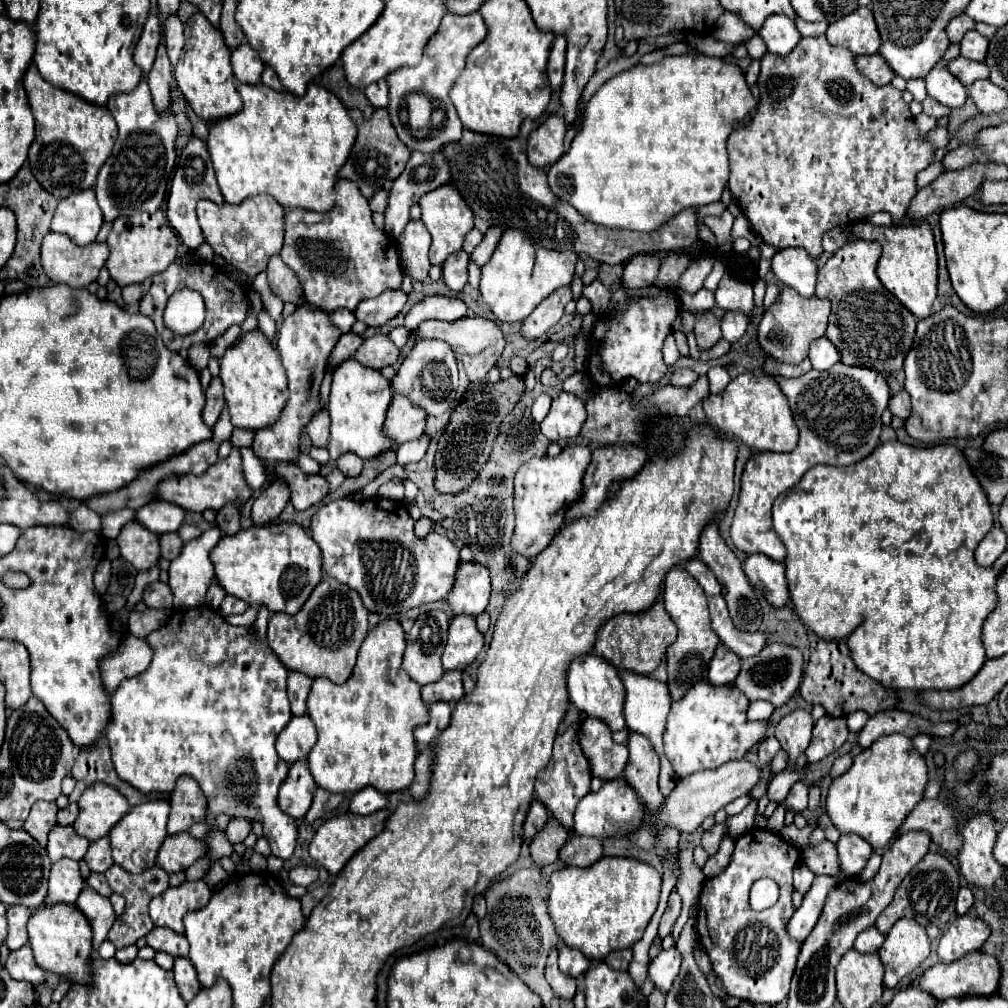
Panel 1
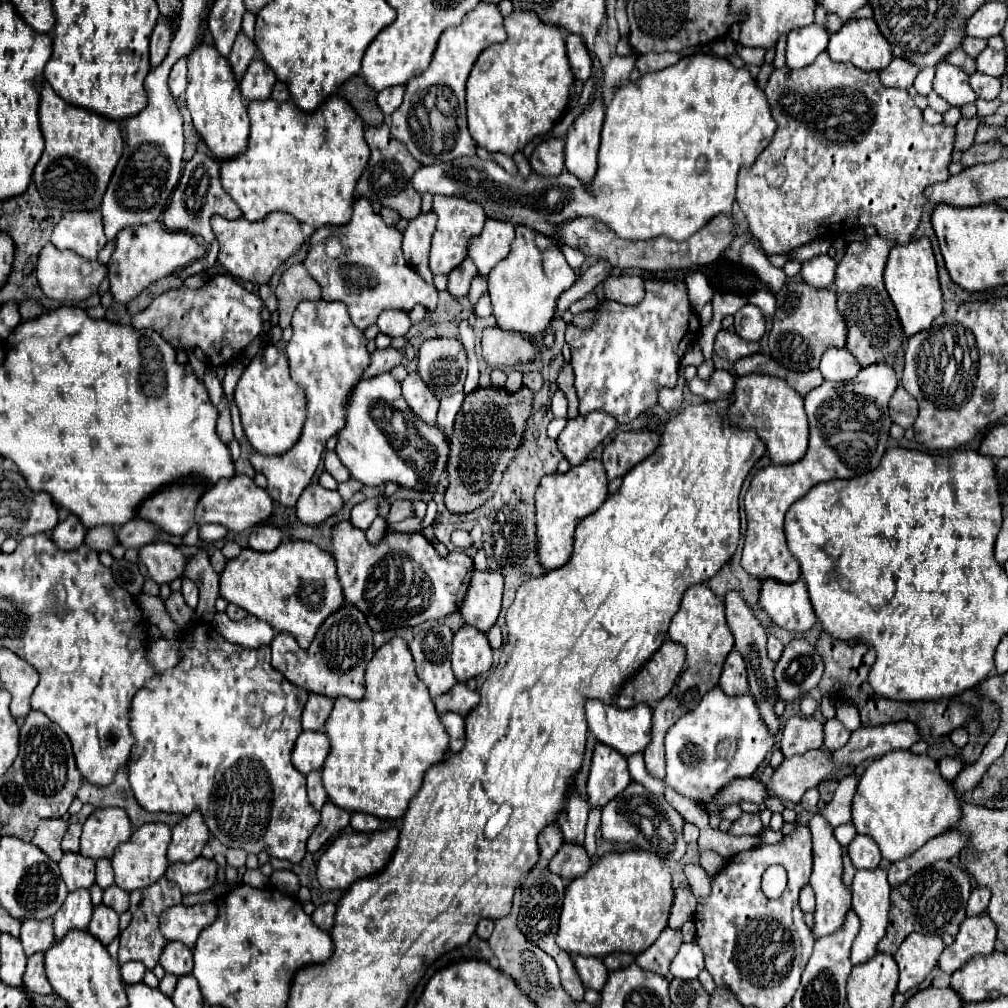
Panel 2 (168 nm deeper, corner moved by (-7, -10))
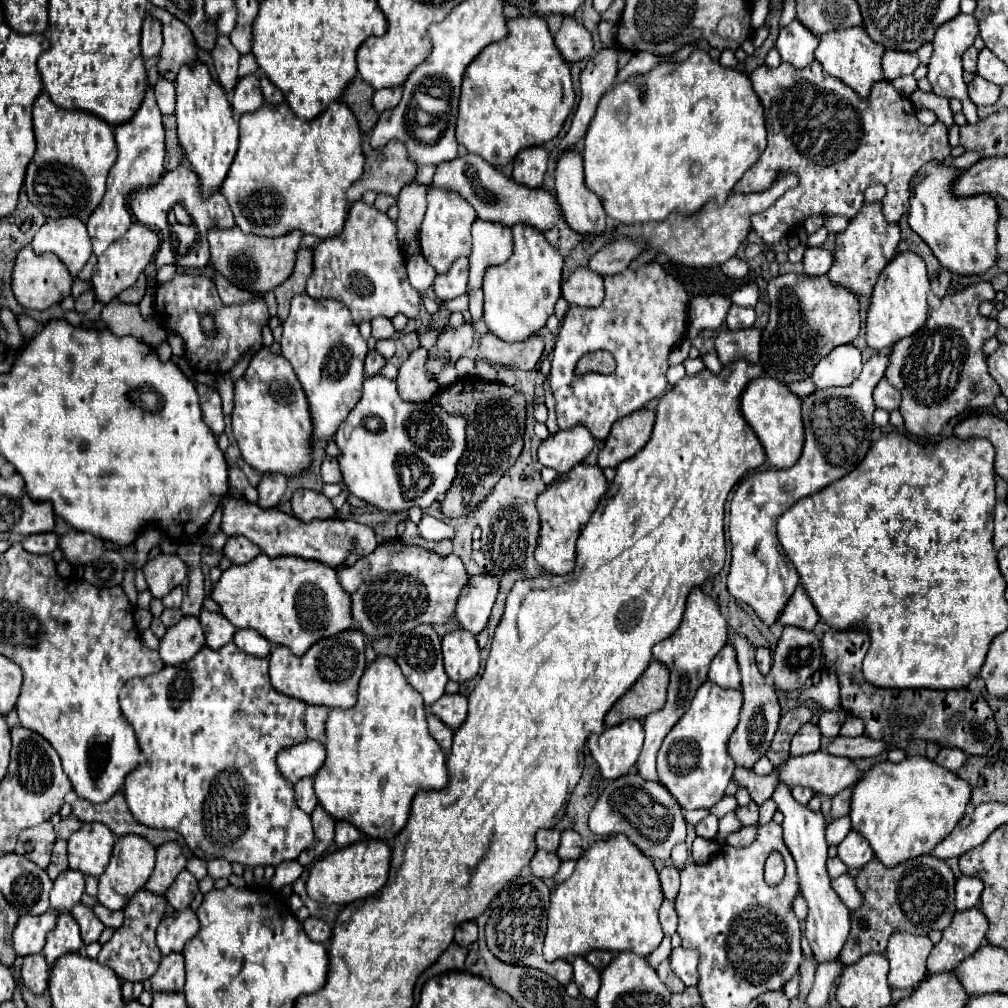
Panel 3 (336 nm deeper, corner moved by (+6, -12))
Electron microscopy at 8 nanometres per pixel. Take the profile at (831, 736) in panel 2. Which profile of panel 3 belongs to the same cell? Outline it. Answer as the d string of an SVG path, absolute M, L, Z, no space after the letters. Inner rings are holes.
M828 710L828 712L822 712L820 722L818 722L822 736L824 738L836 738L840 734L840 728L842 728L846 716L848 714L844 710Z

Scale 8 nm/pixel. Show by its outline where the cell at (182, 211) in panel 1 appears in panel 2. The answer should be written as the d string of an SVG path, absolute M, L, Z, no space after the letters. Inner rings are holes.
M195 154L183 168L183 174L179 178L179 184L173 192L173 200L171 200L171 206L165 210L163 214L163 224L169 228L169 230L175 230L175 232L187 232L187 234L193 234L193 236L201 236L203 242L207 244L207 252L203 258L191 262L187 268L183 268L181 272L181 278L189 278L193 274L199 274L207 268L211 268L217 260L217 250L219 250L219 244L211 232L211 226L209 226L209 220L213 214L219 214L227 220L237 220L241 218L241 210L239 206L223 192L221 188L221 182L219 182L219 160L217 158L211 158L207 154Z

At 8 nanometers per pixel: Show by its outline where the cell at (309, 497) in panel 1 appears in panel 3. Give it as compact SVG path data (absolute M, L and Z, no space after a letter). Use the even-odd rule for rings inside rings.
M296 490L292 496L292 510L294 516L304 522L336 518L336 508L332 502L314 490Z

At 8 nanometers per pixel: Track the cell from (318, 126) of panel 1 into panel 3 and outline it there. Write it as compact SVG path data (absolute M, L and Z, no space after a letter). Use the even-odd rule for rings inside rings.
M286 102L264 104L258 112L240 116L240 146L220 192L234 212L236 226L244 234L278 238L292 230L300 230L304 234L332 238L344 228L346 190L362 176L364 160L362 134L346 104L334 102L326 112L310 122L294 116Z

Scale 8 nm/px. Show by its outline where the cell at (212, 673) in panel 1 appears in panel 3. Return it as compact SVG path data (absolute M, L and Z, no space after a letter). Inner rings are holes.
M232 642L220 650L204 646L184 664L164 666L146 678L128 680L120 690L120 710L132 724L144 758L124 784L126 802L140 824L176 830L196 858L226 858L250 868L296 860L312 844L310 816L298 808L294 784L276 766L280 750L308 738L302 728L306 704L272 688L266 658L248 656ZM238 712L244 712L244 722L236 722Z

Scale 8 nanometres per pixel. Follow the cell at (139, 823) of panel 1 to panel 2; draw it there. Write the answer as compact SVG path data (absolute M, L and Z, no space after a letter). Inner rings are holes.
M155 822L155 824L143 824L141 828L137 828L133 836L127 842L123 842L123 846L119 846L119 850L115 850L111 858L113 870L115 870L115 884L127 892L155 884L163 876L165 868L169 866L169 860L167 860L169 842L171 842L171 826L167 824Z

